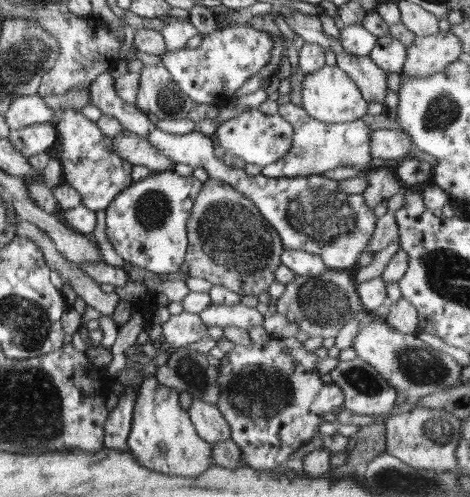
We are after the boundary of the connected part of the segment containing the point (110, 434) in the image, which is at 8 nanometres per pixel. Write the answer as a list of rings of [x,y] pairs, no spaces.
[[[126,385],[124,395],[119,398],[116,407],[109,412],[103,438],[103,444],[108,446],[108,449],[130,452],[127,441],[131,432],[136,397],[134,386]]]

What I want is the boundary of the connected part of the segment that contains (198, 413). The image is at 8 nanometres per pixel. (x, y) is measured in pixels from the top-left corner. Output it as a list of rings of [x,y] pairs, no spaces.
[[[192,400],[188,410],[198,437],[210,445],[231,440],[231,429],[227,420],[218,410],[217,405],[208,404],[204,400]]]

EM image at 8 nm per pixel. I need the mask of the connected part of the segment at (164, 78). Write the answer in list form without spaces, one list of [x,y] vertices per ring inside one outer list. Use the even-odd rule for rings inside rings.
[[[144,64],[140,74],[139,90],[135,105],[142,109],[147,115],[154,114],[159,119],[173,117],[185,117],[194,120],[196,125],[206,118],[214,118],[218,115],[218,107],[215,104],[198,104],[190,97],[182,93],[182,90],[176,85],[170,72],[161,64]]]

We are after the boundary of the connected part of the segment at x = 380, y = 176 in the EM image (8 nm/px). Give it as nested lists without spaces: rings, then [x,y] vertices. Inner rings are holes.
[[[386,166],[362,170],[358,176],[362,175],[368,180],[368,185],[361,196],[364,196],[364,202],[370,210],[374,210],[382,200],[394,196],[403,188],[395,176],[394,169]]]

